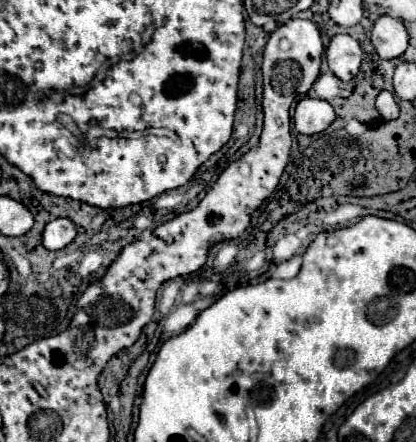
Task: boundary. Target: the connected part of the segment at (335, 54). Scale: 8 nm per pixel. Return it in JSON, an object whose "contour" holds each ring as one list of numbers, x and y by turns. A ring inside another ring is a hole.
{"contour":[[335,35,325,51,329,69,341,79,341,81,351,81,361,65,363,51,359,43,351,35]]}

